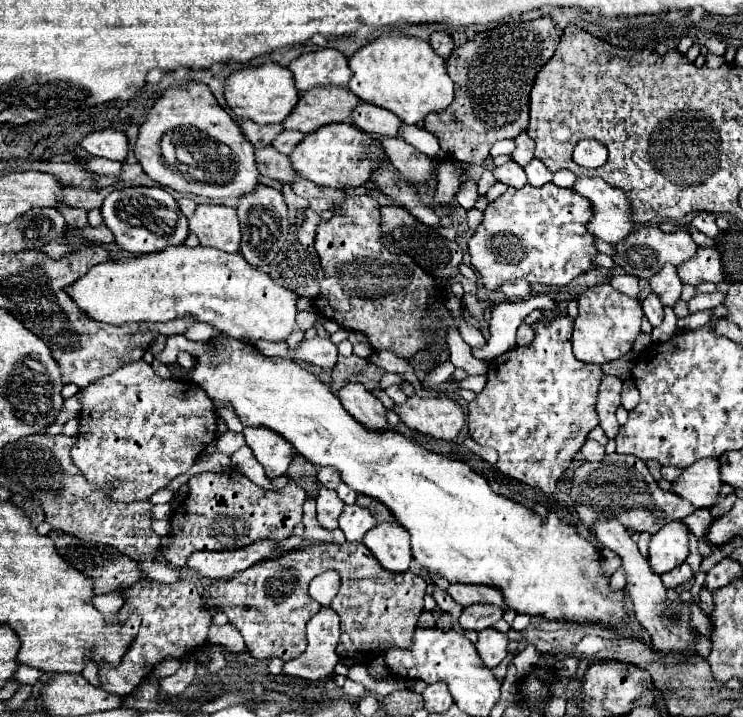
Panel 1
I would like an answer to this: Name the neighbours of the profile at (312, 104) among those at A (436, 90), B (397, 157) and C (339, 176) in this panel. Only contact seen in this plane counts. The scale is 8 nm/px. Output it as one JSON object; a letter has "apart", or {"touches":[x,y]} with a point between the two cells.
{"A":{"touches":[355,94]},"B":"apart","C":{"touches":[328,123]}}

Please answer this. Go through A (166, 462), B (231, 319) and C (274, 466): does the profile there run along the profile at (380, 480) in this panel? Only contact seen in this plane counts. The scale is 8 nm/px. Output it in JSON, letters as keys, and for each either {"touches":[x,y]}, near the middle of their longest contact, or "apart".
{"A":{"touches":[206,393]},"B":{"touches":[239,339]},"C":{"touches":[274,431]}}

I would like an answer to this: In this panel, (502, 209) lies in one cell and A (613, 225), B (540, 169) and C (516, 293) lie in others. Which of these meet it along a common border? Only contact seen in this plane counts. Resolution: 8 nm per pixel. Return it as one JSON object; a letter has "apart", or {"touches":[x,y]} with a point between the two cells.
{"A":{"touches":[592,211]},"B":{"touches":[540,186]},"C":{"touches":[516,280]}}

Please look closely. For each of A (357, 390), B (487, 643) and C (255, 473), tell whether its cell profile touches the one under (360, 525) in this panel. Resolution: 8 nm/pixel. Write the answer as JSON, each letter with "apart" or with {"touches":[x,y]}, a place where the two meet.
{"A":"apart","B":"apart","C":"apart"}

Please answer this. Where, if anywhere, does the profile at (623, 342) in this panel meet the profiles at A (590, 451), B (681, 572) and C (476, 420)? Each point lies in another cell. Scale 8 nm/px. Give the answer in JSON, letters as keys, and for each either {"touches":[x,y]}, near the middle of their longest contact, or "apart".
{"A":"apart","B":"apart","C":{"touches":[574,354]}}

